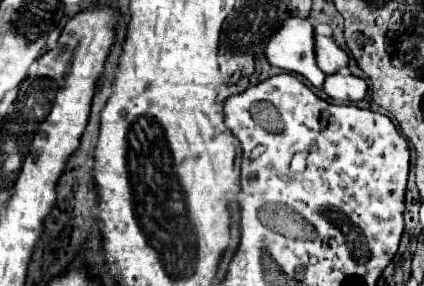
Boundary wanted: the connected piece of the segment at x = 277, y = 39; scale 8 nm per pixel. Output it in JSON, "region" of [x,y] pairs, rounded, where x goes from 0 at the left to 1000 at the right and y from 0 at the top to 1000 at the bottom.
{"region":[[[684,59],[618,164],[627,213],[642,234],[708,255],[741,304],[769,276],[769,262],[745,234],[741,206],[741,101],[722,66]]]}

